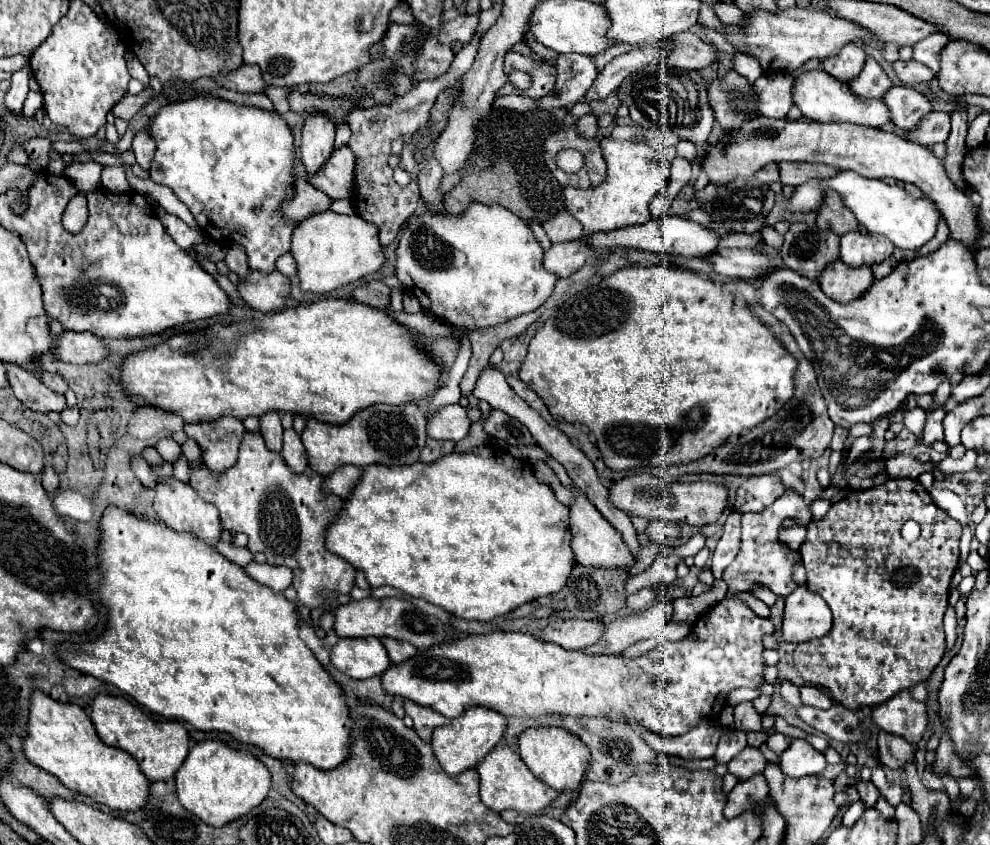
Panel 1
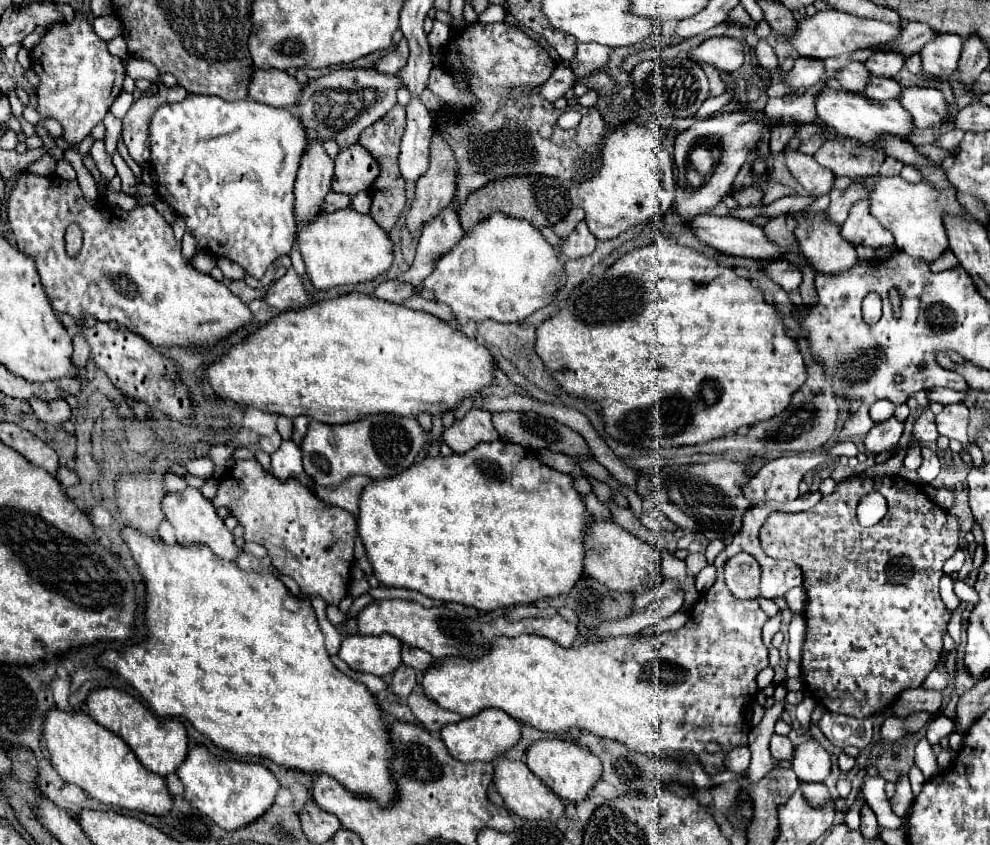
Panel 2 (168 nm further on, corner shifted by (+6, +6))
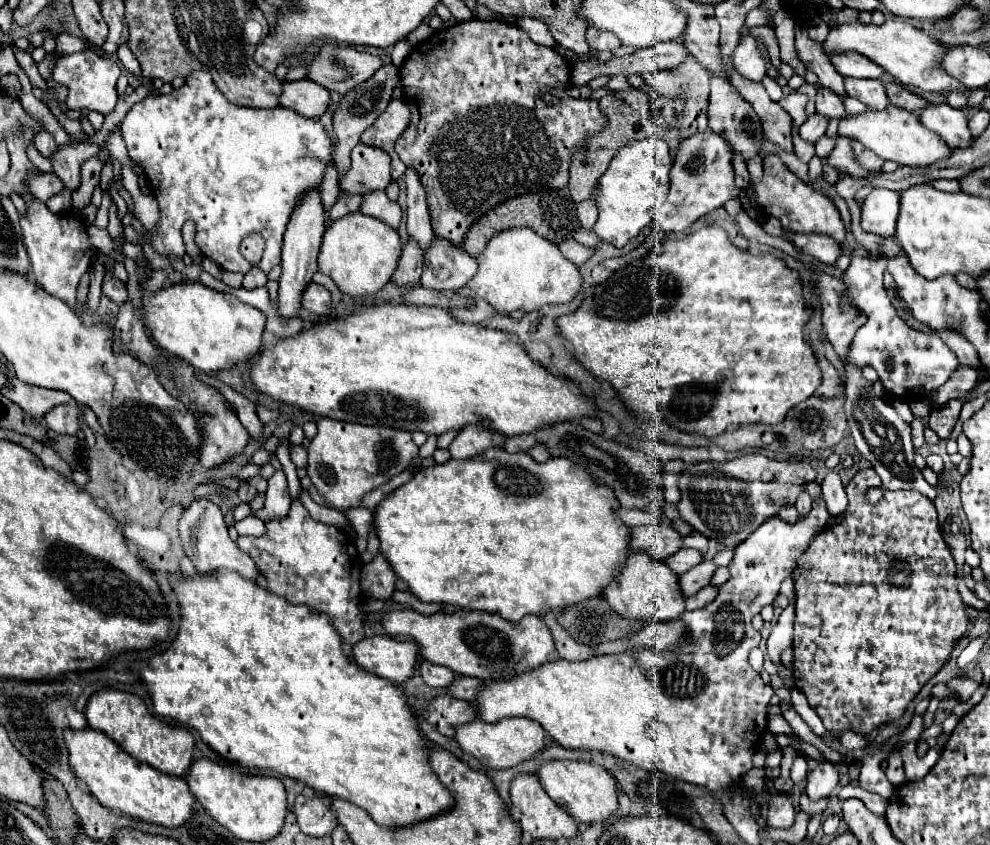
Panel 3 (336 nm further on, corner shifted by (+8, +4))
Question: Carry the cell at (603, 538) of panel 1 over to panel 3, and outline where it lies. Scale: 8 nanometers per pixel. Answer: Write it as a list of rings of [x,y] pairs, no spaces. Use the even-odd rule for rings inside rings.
[[[633,552],[623,564],[621,574],[605,588],[605,600],[623,618],[671,622],[685,612],[685,596],[679,588],[679,576],[667,564],[655,562],[645,552]]]

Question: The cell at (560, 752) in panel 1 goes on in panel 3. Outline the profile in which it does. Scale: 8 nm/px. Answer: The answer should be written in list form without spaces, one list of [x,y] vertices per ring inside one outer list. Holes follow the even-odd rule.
[[[553,760],[545,762],[539,770],[539,780],[545,792],[557,802],[567,814],[571,814],[579,824],[593,824],[593,822],[607,822],[619,810],[619,786],[617,780],[603,768],[591,762],[575,762],[575,760]]]

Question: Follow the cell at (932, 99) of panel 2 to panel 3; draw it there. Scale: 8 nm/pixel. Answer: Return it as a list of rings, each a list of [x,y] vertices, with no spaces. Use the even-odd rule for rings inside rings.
[[[929,104],[921,110],[923,126],[931,128],[933,132],[939,132],[947,144],[953,148],[969,148],[973,144],[973,136],[967,126],[967,116],[963,110],[951,108],[949,104]]]

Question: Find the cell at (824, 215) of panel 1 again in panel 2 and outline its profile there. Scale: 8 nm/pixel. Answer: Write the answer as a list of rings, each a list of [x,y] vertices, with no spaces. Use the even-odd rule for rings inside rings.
[[[787,146],[785,158],[787,158],[789,172],[807,190],[807,194],[811,194],[813,198],[821,198],[833,190],[833,182],[835,182],[833,172],[813,162],[811,156],[801,154],[799,150],[791,150]]]

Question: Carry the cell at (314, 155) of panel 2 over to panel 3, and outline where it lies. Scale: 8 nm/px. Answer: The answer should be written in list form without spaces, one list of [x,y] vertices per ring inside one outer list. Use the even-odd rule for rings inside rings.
[[[309,192],[297,204],[297,208],[289,220],[285,240],[283,240],[283,256],[281,256],[283,272],[279,278],[279,302],[277,302],[281,318],[295,318],[303,310],[301,296],[303,296],[307,284],[311,284],[313,274],[319,270],[317,256],[319,256],[319,248],[321,248],[321,238],[325,232],[323,220],[325,220],[325,214],[323,214],[323,204],[321,204],[321,194]]]

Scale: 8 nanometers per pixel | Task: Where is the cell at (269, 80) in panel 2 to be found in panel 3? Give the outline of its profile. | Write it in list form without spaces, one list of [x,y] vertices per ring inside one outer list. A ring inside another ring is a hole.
[[[311,80],[283,82],[283,96],[281,96],[283,108],[295,110],[305,118],[319,118],[331,104],[333,104],[331,94]]]

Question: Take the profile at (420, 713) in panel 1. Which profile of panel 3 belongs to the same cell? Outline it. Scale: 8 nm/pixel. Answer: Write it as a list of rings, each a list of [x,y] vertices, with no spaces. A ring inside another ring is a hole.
[[[439,696],[431,700],[427,710],[429,710],[427,722],[449,738],[455,738],[457,726],[473,722],[477,718],[477,710],[473,702],[451,698],[451,696]]]

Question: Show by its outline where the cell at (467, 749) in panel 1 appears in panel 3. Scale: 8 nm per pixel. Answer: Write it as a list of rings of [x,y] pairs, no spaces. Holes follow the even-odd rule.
[[[507,718],[507,720],[501,720],[499,724],[473,720],[457,728],[455,740],[463,748],[463,752],[473,754],[487,768],[513,768],[525,760],[535,758],[539,752],[543,752],[551,744],[551,738],[541,728],[541,724],[531,718]]]

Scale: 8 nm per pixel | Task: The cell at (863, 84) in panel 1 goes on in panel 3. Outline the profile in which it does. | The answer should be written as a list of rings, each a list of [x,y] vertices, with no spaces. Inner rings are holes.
[[[887,84],[887,96],[889,96],[889,102],[897,108],[905,108],[909,112],[919,112],[923,110],[929,102],[913,92],[909,92],[907,88],[903,88],[901,84]]]

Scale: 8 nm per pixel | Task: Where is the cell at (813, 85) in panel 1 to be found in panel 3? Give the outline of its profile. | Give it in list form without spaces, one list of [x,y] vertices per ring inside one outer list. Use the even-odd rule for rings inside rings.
[[[887,106],[883,112],[867,110],[859,116],[847,116],[839,122],[839,134],[859,140],[863,146],[871,148],[883,160],[893,160],[909,168],[927,168],[939,160],[949,158],[949,154],[953,152],[953,148],[945,140],[941,140],[935,132],[927,130],[921,124],[919,112],[907,112],[895,106]]]

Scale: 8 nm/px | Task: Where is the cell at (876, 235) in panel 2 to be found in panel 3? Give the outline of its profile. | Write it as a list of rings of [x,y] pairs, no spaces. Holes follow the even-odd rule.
[[[875,188],[861,208],[861,226],[865,232],[877,236],[893,236],[899,216],[899,192]]]

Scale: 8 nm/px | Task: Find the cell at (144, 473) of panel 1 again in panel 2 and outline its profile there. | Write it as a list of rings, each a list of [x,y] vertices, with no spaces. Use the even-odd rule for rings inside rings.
[[[167,472],[163,476],[163,484],[165,484],[165,490],[185,490],[187,488],[187,484],[183,482],[183,478],[177,476],[177,474],[173,474],[173,472]]]

